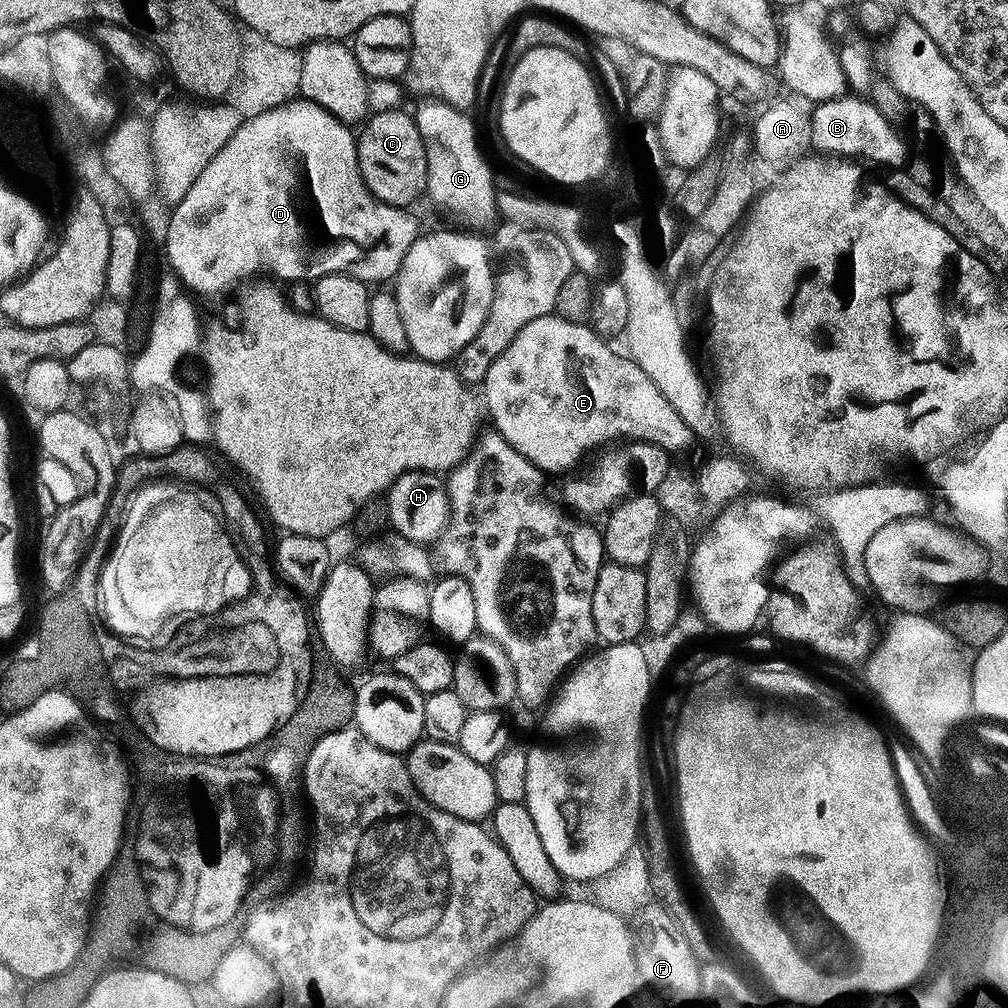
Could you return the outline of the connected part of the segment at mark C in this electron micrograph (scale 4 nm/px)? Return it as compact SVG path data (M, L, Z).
M396 106L367 113L355 125L352 149L366 190L370 190L370 194L386 206L412 210L424 199L424 137L418 124L416 128L415 122L406 113Z

